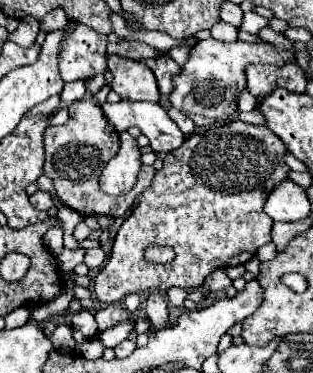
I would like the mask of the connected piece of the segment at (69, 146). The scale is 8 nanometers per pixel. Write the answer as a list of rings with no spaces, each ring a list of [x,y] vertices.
[[[82,99],[74,101],[70,107],[68,123],[60,127],[48,127],[44,131],[44,147],[46,147],[46,161],[44,161],[44,175],[54,181],[56,197],[70,209],[78,211],[80,215],[108,215],[114,219],[124,217],[132,207],[140,193],[150,185],[154,177],[154,167],[142,165],[136,184],[124,195],[108,195],[100,189],[98,177],[106,163],[118,153],[118,133],[110,129],[100,105],[94,101]]]

